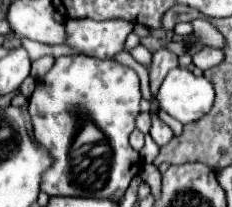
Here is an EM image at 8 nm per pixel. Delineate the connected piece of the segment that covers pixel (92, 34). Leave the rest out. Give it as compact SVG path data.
M69 19L65 29L65 45L75 49L77 53L97 59L113 59L123 51L125 39L133 31L133 23L123 19Z

